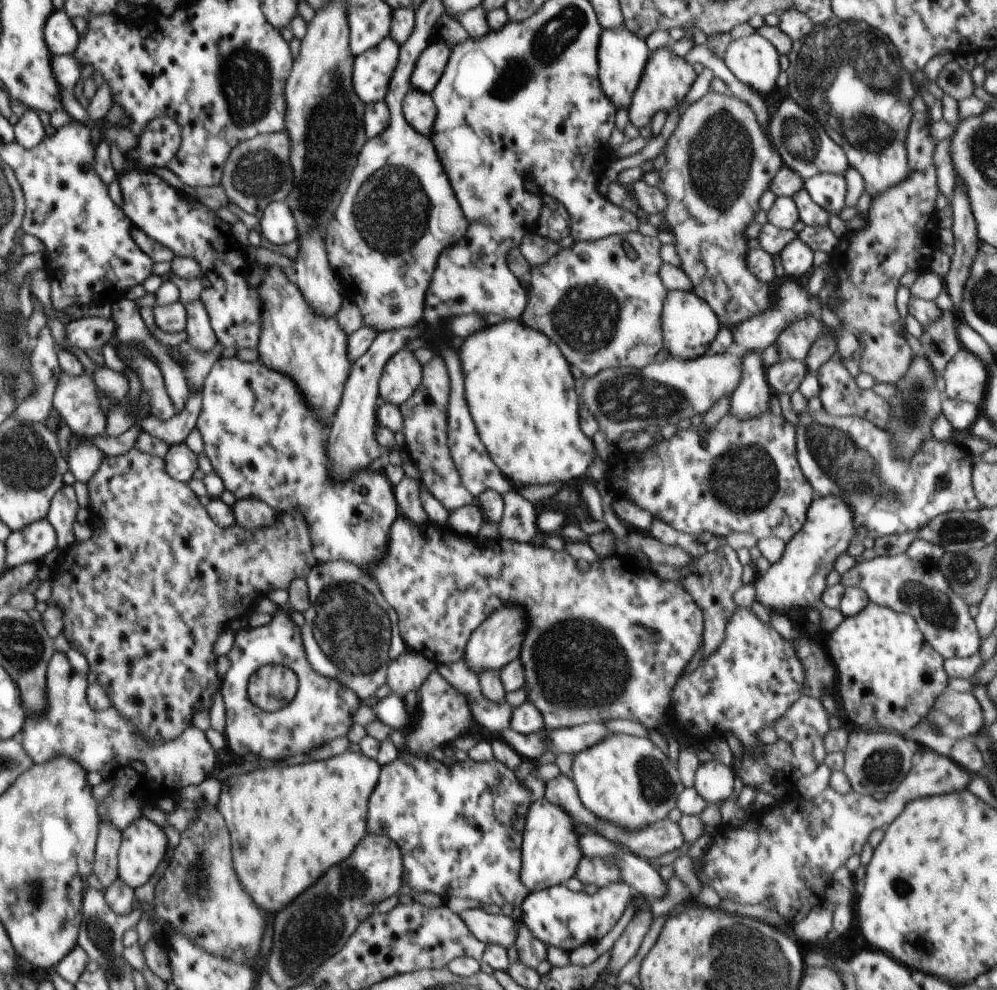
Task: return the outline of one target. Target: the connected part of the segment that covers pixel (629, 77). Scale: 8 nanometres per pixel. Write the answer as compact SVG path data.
M626 27L614 28L614 30L602 29L597 56L599 81L602 85L602 92L614 104L616 110L619 108L629 110L632 96L642 80L642 74L644 74L644 68L646 68L650 55L651 51L646 41L634 36Z

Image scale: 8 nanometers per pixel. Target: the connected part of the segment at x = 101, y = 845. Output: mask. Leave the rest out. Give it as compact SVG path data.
M102 822L101 833L98 834L97 861L94 862L94 874L100 880L103 891L108 890L119 879L118 876L118 851L122 842L122 833L116 830L110 822Z

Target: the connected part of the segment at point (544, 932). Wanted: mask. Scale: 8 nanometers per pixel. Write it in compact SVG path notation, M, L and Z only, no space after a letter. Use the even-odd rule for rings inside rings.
M628 883L610 884L592 895L573 892L566 884L554 885L524 898L520 920L546 946L561 948L569 953L591 940L606 936L620 920L626 906L632 903L633 896L634 890Z

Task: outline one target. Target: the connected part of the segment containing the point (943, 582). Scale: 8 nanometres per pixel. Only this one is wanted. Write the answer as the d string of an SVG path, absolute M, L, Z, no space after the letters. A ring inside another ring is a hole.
M906 553L880 556L856 563L852 570L842 575L841 583L846 587L862 588L870 603L912 616L926 642L944 659L969 657L980 648L980 633L968 612L969 605L950 588L948 580L935 564L912 560Z

